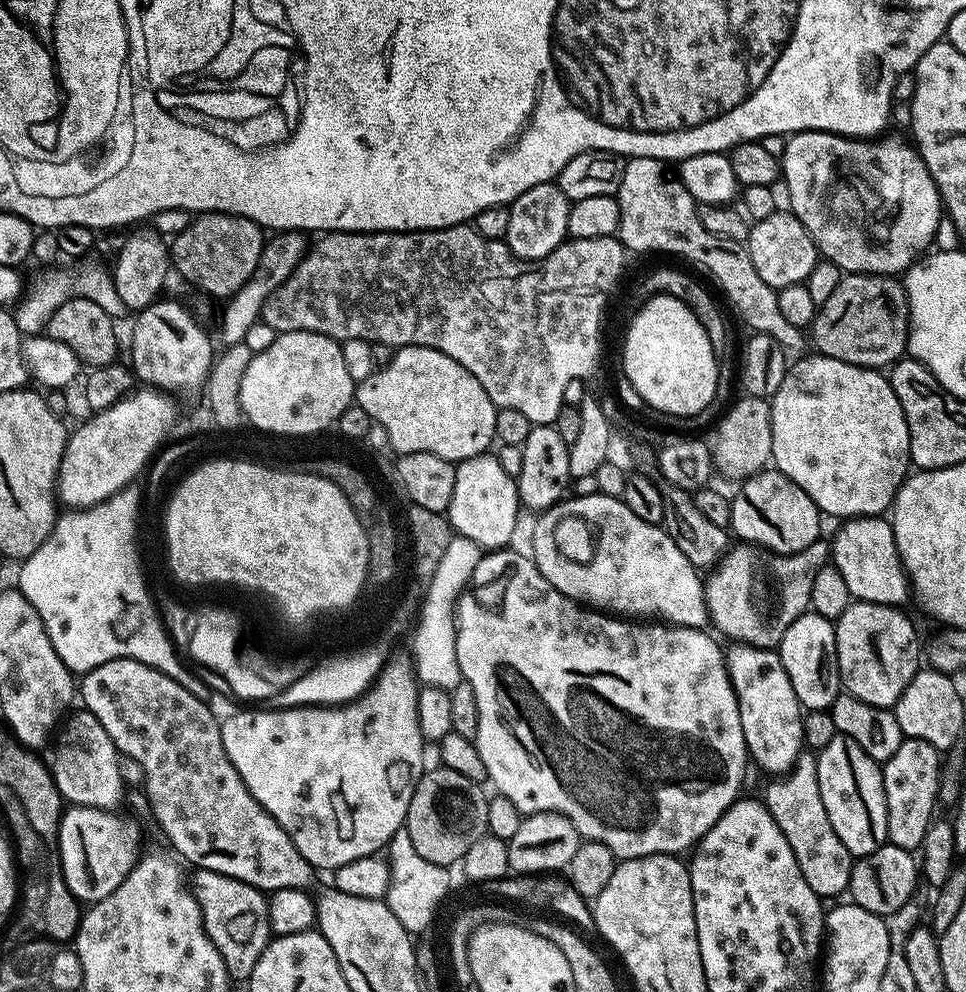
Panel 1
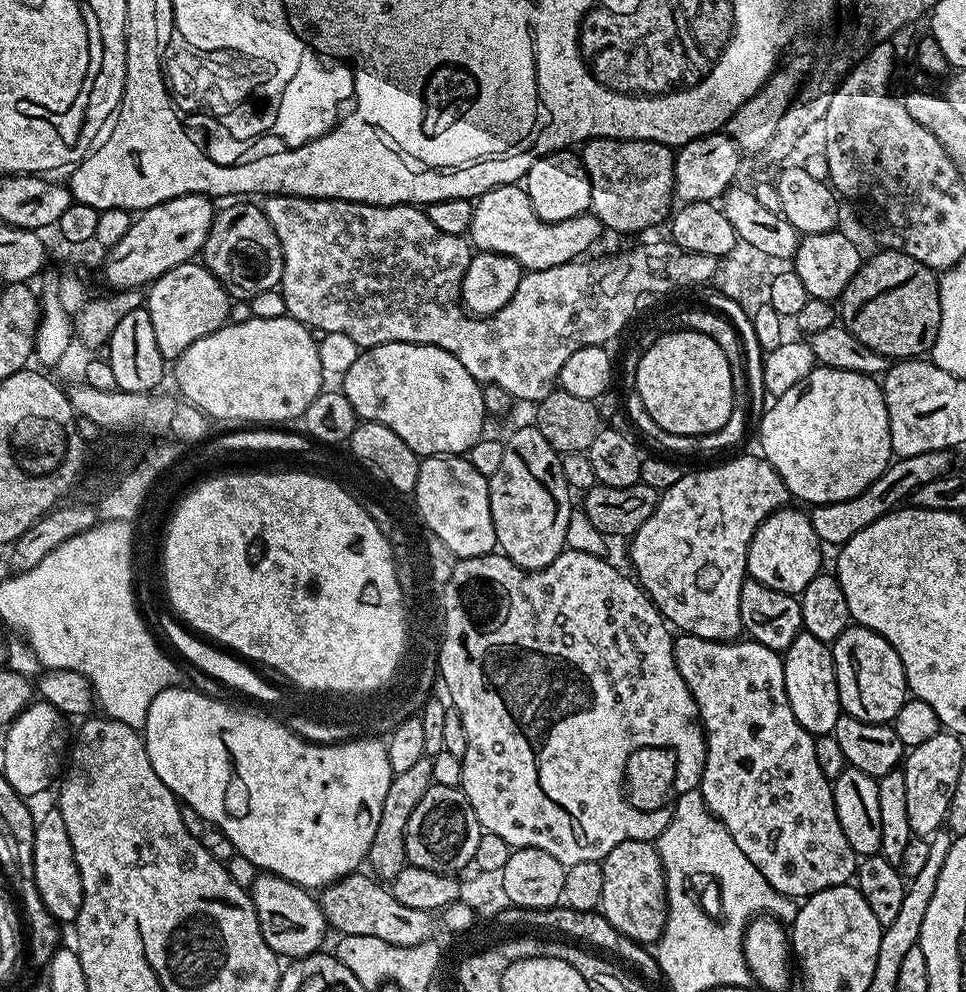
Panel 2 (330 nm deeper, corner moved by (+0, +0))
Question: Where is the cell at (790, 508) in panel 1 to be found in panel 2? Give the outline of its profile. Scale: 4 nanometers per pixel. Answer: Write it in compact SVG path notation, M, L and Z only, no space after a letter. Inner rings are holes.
M793 506L773 510L760 525L748 543L747 575L779 592L799 594L805 586L821 575L820 548L822 541L812 525L807 511L799 512Z

